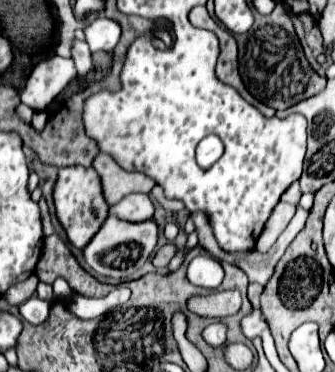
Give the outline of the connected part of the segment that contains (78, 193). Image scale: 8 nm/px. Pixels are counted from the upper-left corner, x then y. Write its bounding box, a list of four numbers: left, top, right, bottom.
[54,167,108,249]

